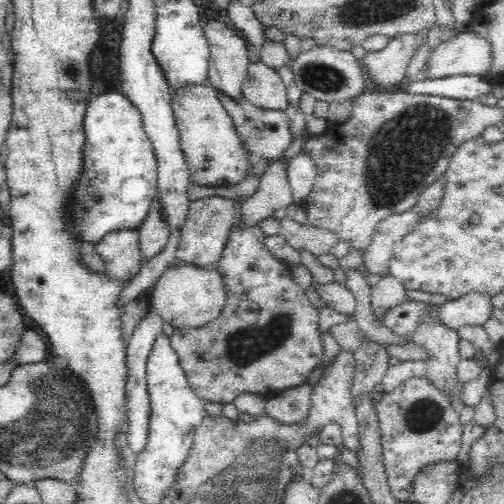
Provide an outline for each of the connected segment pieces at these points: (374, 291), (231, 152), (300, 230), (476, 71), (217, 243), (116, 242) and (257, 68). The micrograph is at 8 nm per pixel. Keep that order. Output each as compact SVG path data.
M389 273L380 276L378 282L371 286L371 309L378 321L386 310L408 300L404 289L405 286Z
M188 84L171 98L180 132L179 143L190 171L192 185L232 187L245 180L255 157L246 150L240 133L234 127L232 117L218 97L218 92L207 84Z
M291 222L279 234L292 248L308 250L315 255L329 254L340 240L331 230L310 224Z
M464 30L430 52L419 78L440 79L453 75L484 75L491 64L491 45L484 37Z
M220 196L191 201L185 225L180 230L179 245L175 251L178 262L197 267L211 267L212 263L222 256L230 226L234 222L235 208L233 200Z
M138 229L112 230L94 246L104 260L103 270L110 278L127 278L129 282L138 274L141 268Z
M261 61L252 62L242 84L243 98L260 108L286 111L289 105L287 87L282 81L270 66Z

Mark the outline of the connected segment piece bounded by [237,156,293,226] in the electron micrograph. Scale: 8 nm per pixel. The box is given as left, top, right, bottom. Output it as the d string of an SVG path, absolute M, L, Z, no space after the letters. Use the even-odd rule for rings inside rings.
M288 158L270 159L262 172L260 186L245 202L239 205L242 222L252 226L274 214L278 208L293 203L292 190L287 177Z

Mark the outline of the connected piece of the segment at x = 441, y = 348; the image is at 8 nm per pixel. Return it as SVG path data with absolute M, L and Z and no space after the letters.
M426 315L419 323L418 330L414 332L414 336L412 336L411 340L426 350L428 358L414 361L401 361L399 367L396 365L389 366L381 380L383 392L387 393L398 388L409 378L426 378L452 403L452 407L459 411L464 407L462 400L464 382L460 382L457 377L457 366L462 360L458 350L459 335L448 326L443 326L443 324L438 321L438 317L434 317L434 315L431 317Z

